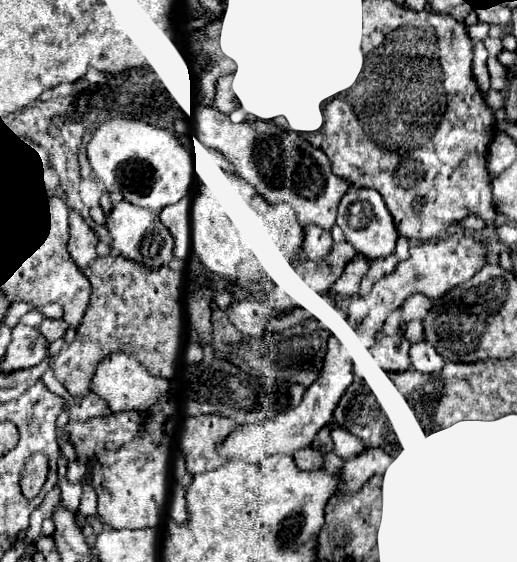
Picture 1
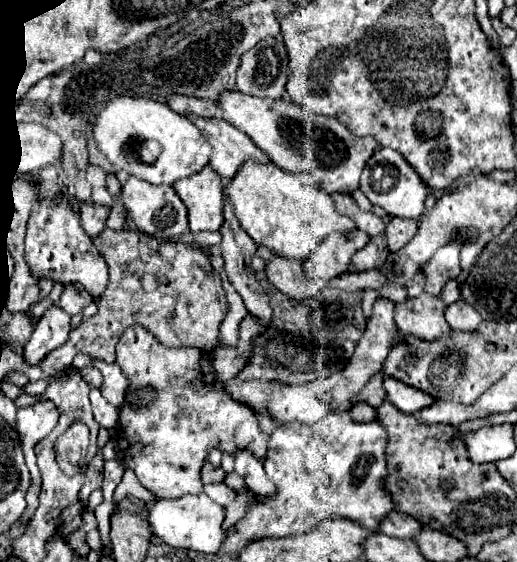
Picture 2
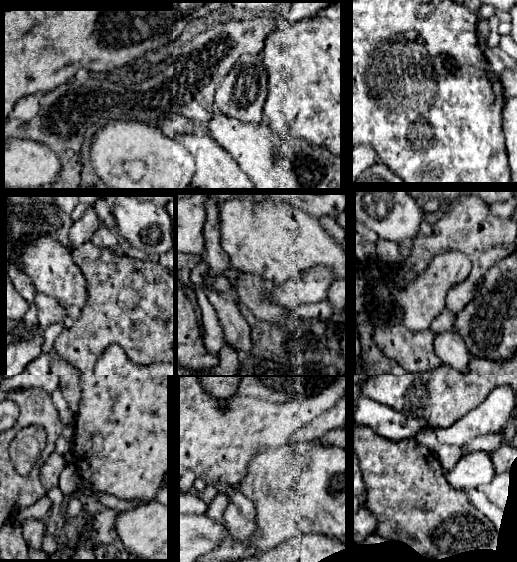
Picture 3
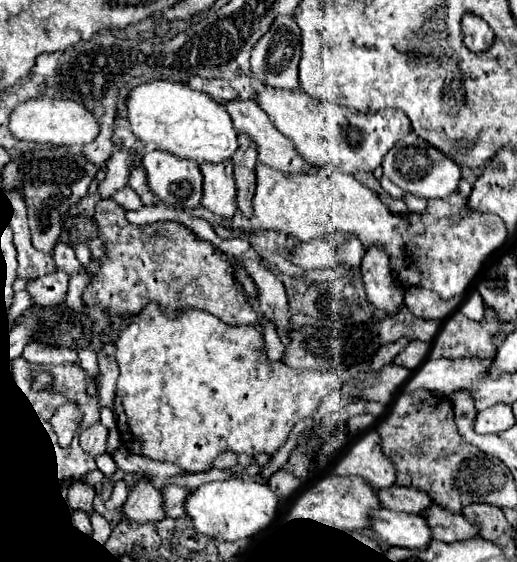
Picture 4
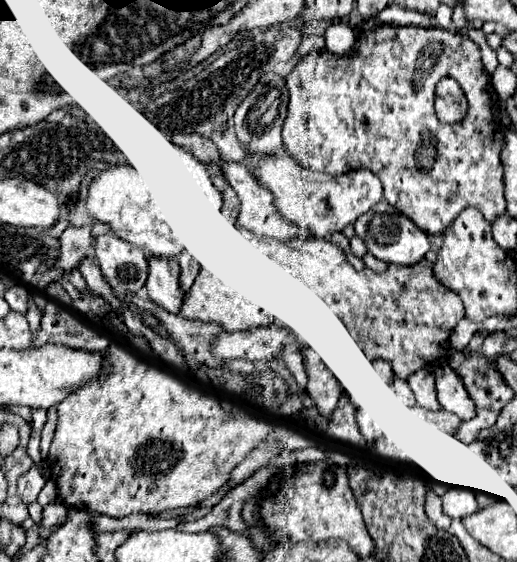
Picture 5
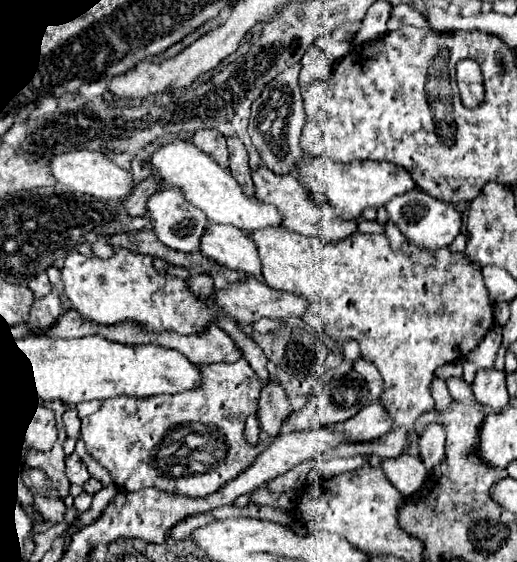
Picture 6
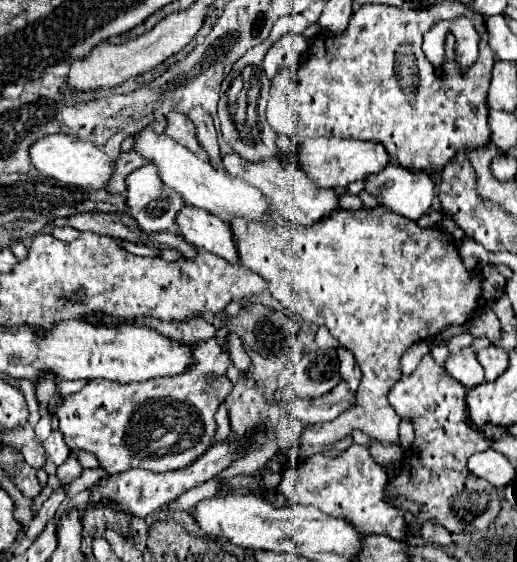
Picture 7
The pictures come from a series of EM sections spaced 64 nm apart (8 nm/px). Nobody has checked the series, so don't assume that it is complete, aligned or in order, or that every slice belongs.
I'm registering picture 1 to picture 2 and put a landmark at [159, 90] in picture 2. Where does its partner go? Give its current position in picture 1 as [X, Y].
[165, 119]

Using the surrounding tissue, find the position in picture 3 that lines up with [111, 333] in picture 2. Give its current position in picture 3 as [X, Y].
[90, 348]

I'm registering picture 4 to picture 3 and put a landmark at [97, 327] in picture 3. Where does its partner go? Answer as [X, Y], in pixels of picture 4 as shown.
[127, 283]

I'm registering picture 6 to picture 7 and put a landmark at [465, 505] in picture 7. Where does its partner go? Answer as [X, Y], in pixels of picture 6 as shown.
[487, 533]

